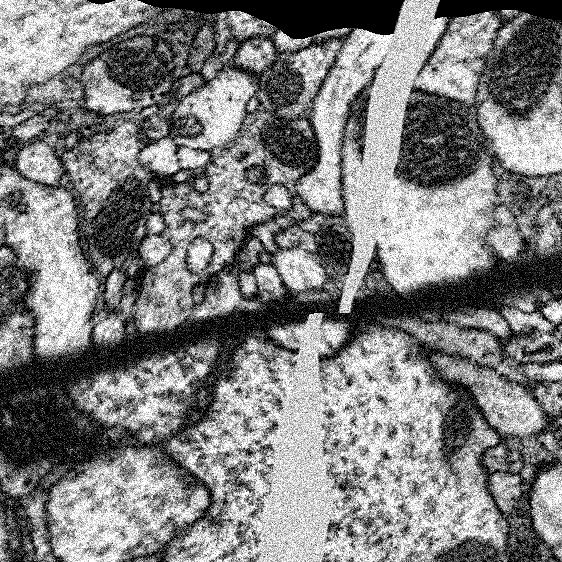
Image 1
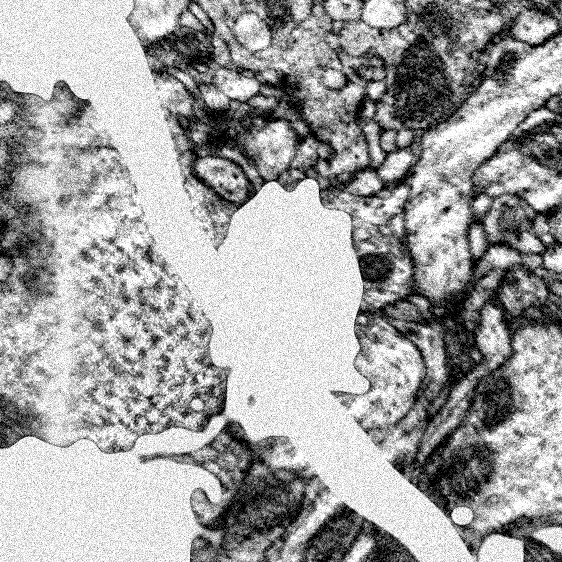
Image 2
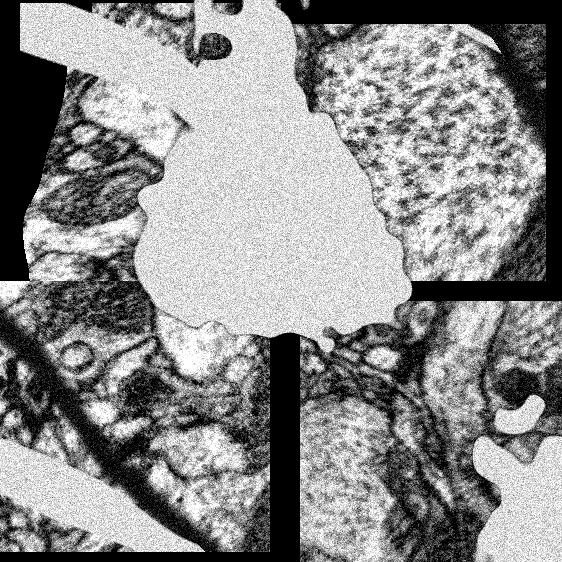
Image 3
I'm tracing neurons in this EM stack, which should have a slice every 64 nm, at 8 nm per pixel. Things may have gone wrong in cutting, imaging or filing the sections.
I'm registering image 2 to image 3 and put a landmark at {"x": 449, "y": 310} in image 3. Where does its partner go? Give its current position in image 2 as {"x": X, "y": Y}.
{"x": 458, "y": 201}

